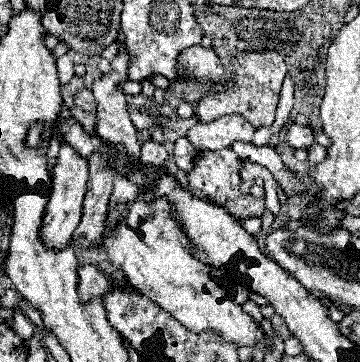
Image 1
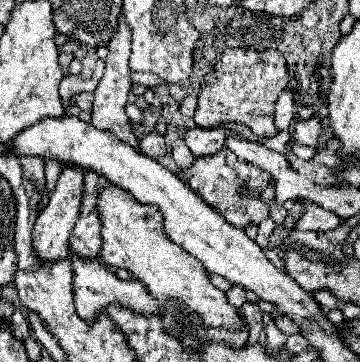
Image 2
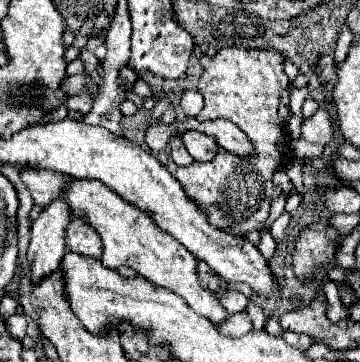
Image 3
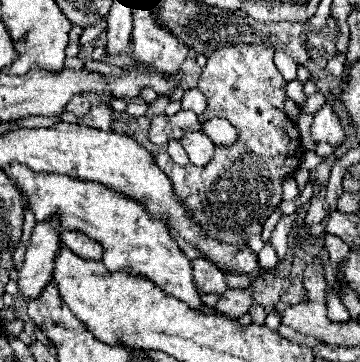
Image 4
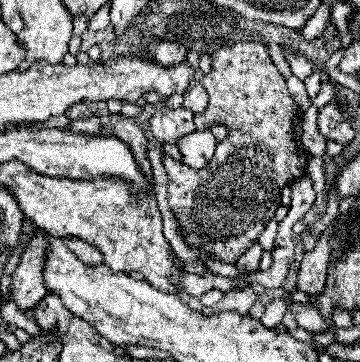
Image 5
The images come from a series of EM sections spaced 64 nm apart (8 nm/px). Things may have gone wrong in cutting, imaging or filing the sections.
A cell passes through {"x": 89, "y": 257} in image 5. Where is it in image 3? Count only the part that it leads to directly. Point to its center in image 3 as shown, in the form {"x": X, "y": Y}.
{"x": 81, "y": 238}

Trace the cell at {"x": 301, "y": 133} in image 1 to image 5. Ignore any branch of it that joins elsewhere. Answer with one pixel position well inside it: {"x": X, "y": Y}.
{"x": 333, "y": 124}

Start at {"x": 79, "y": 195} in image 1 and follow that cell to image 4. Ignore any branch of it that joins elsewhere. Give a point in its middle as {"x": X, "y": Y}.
{"x": 36, "y": 274}

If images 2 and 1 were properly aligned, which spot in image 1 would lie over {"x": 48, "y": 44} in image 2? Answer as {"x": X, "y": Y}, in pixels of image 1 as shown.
{"x": 48, "y": 44}

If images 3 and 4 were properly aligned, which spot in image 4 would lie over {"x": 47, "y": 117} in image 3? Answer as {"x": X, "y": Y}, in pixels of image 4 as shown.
{"x": 47, "y": 117}

